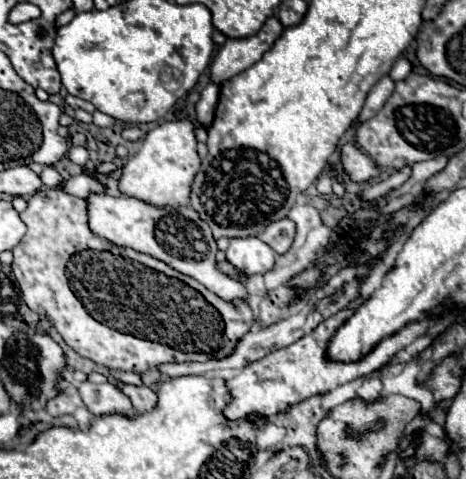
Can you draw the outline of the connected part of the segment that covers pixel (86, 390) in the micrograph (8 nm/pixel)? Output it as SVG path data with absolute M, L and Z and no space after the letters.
M84 381L78 387L78 393L82 397L82 403L88 407L92 415L106 415L106 413L134 415L134 407L130 399L112 383L94 385L90 381Z

